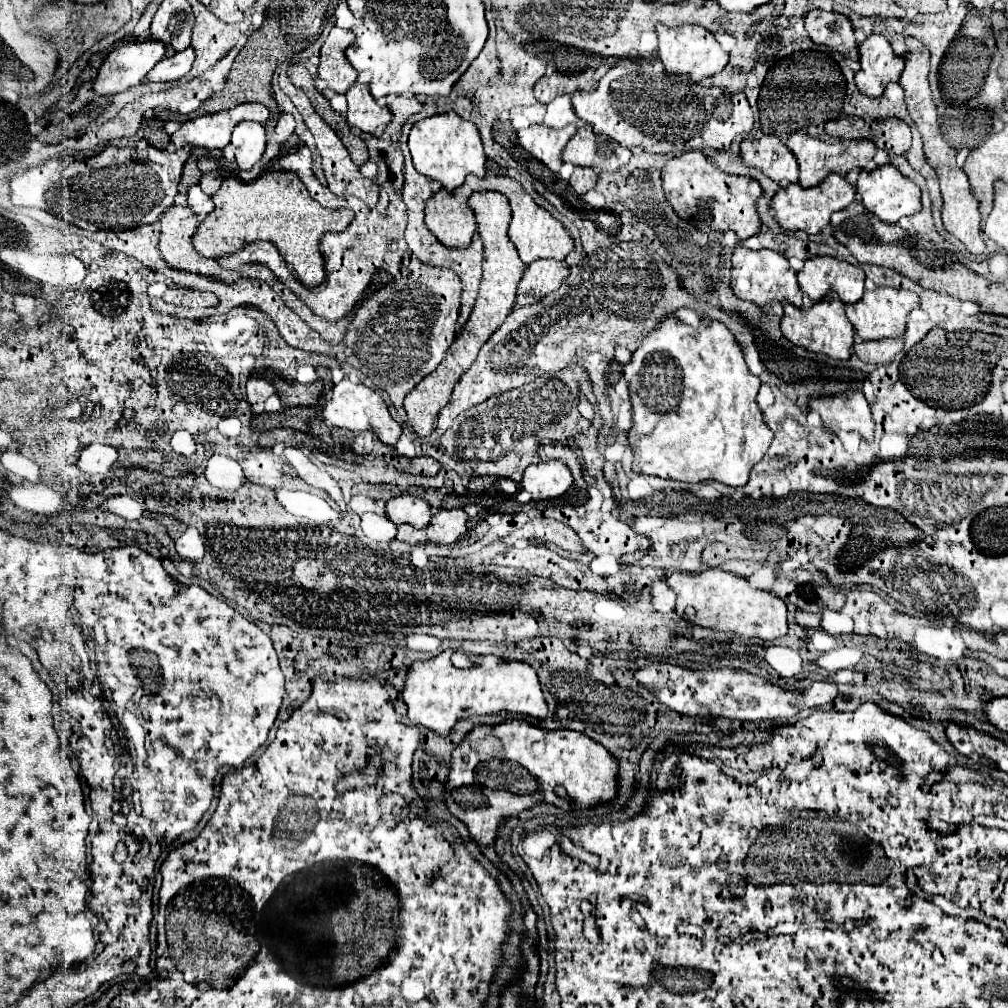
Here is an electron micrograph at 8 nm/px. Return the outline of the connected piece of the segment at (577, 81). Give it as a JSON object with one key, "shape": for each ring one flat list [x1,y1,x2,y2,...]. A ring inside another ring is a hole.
{"shape":[[594,67,584,69,578,75,564,75,564,73,552,73,548,77,542,77,536,85,534,85,534,97,540,103,550,103,554,97,558,95,570,95,574,91,590,91,594,89,592,85,592,75,594,75]]}

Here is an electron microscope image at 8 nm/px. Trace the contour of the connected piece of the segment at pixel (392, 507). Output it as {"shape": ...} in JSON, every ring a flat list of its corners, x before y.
{"shape":[[402,495,402,497,392,497,386,503,386,515,390,521,394,521,398,527,408,523,416,529,422,529,430,523,430,505,424,499,412,497,412,495]]}

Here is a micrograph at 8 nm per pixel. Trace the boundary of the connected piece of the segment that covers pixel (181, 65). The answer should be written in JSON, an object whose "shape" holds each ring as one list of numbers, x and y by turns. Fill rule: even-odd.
{"shape":[[188,47,184,51,178,51,172,57,164,57,162,61,158,61,158,65,154,65,154,69,146,75,144,83,178,81,180,77,184,77,190,71,192,63,194,63,194,49]]}

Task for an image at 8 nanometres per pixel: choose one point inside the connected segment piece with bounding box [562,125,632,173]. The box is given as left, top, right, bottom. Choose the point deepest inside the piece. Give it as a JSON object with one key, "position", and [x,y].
{"position":[585,149]}

